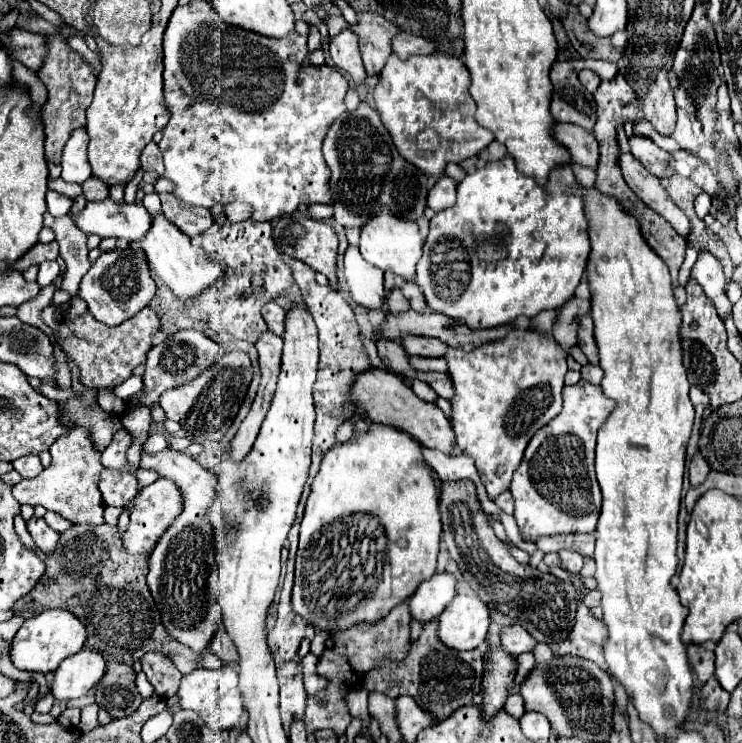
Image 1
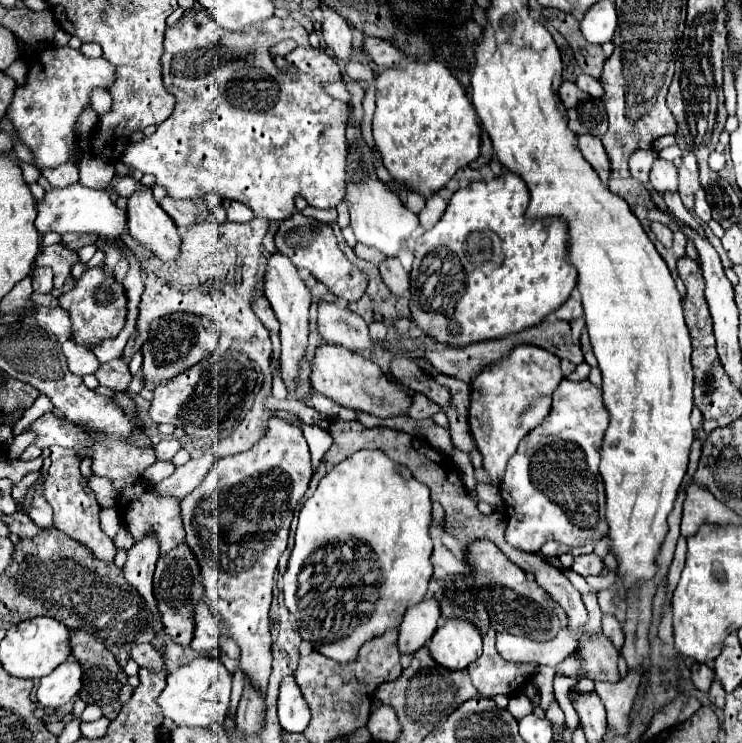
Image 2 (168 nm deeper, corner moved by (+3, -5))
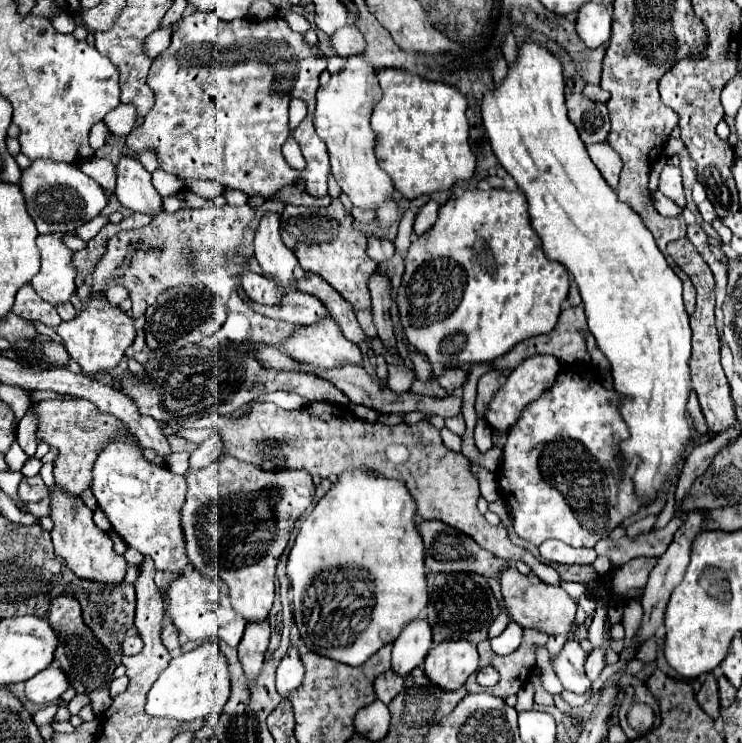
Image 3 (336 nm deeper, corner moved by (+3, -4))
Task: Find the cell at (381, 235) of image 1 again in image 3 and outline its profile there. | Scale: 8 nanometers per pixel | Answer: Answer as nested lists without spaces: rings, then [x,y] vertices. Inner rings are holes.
[[[355,57],[347,59],[347,63],[331,75],[329,83],[317,89],[317,107],[315,107],[315,131],[325,141],[333,175],[351,199],[353,205],[375,211],[375,217],[381,225],[391,225],[399,221],[399,207],[395,203],[395,189],[391,177],[377,165],[375,143],[377,133],[371,129],[371,111],[375,103],[381,99],[381,87],[377,81],[375,67],[359,61]]]

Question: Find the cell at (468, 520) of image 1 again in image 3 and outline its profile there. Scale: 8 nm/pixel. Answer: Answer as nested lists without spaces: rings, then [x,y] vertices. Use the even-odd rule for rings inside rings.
[[[509,567],[501,573],[501,593],[503,593],[503,601],[507,605],[509,617],[515,623],[519,623],[523,629],[533,627],[533,629],[539,629],[547,635],[573,633],[577,603],[561,587],[543,583],[535,573],[521,575],[515,567]]]

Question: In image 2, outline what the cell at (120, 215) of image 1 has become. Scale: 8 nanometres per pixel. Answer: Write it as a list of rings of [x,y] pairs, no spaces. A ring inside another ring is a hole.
[[[79,184],[47,190],[45,202],[37,204],[37,210],[39,214],[35,226],[41,234],[75,232],[75,234],[97,234],[101,238],[121,238],[121,234],[127,230],[127,212],[109,200],[109,192],[87,190],[85,186]]]

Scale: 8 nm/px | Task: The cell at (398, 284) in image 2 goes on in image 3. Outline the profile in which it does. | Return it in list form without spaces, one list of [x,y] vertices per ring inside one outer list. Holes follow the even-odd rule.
[[[369,235],[369,239],[367,239],[367,253],[369,253],[377,263],[385,263],[385,261],[391,259],[391,255],[395,253],[395,245],[393,245],[393,241],[389,241],[387,237]]]

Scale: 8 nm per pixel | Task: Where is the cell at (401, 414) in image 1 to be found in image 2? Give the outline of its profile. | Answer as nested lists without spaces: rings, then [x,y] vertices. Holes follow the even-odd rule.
[[[335,344],[323,346],[315,354],[313,372],[311,372],[311,386],[319,394],[331,398],[339,406],[353,408],[365,414],[373,414],[379,418],[395,418],[395,416],[407,416],[409,406],[413,404],[413,398],[409,392],[405,392],[399,384],[391,382],[377,364],[363,358],[357,352],[343,350]]]

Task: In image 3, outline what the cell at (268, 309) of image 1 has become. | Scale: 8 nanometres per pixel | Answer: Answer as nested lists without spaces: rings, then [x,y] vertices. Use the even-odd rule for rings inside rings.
[[[241,271],[239,273],[239,279],[241,279],[241,287],[243,291],[257,303],[267,303],[267,305],[273,305],[273,303],[279,303],[281,295],[279,295],[279,289],[277,285],[263,277],[263,275],[257,275],[257,273],[249,273],[249,271]]]

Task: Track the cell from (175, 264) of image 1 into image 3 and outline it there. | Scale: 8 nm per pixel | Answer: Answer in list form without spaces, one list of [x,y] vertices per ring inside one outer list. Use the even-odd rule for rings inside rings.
[[[129,155],[119,157],[115,171],[117,171],[115,195],[125,209],[149,215],[157,215],[159,211],[163,211],[161,195],[151,183],[151,173],[137,159]]]

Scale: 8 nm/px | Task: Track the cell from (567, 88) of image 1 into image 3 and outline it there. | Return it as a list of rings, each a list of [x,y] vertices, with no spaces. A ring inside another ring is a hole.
[[[569,95],[567,111],[585,145],[603,143],[609,133],[609,113],[603,103],[591,101],[585,95]]]

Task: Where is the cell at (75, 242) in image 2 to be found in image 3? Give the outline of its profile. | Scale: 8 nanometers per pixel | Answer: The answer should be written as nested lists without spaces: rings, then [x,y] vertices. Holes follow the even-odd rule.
[[[99,215],[99,217],[95,217],[93,221],[87,221],[87,223],[83,223],[79,229],[75,229],[75,233],[77,233],[83,241],[89,241],[89,239],[93,239],[93,237],[99,233],[99,229],[105,227],[107,223],[109,223],[107,217],[105,217],[105,215]]]

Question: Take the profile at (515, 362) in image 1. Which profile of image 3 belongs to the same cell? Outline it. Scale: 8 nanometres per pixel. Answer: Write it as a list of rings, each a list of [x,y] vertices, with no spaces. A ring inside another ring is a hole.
[[[535,355],[535,357],[529,357],[527,361],[523,361],[523,365],[519,365],[517,369],[511,371],[507,383],[491,399],[489,411],[487,411],[487,423],[493,429],[499,429],[499,431],[505,431],[507,427],[515,425],[515,421],[519,419],[519,413],[523,411],[523,407],[529,405],[531,401],[535,401],[545,389],[549,389],[555,381],[557,373],[559,373],[559,363],[551,355]]]

